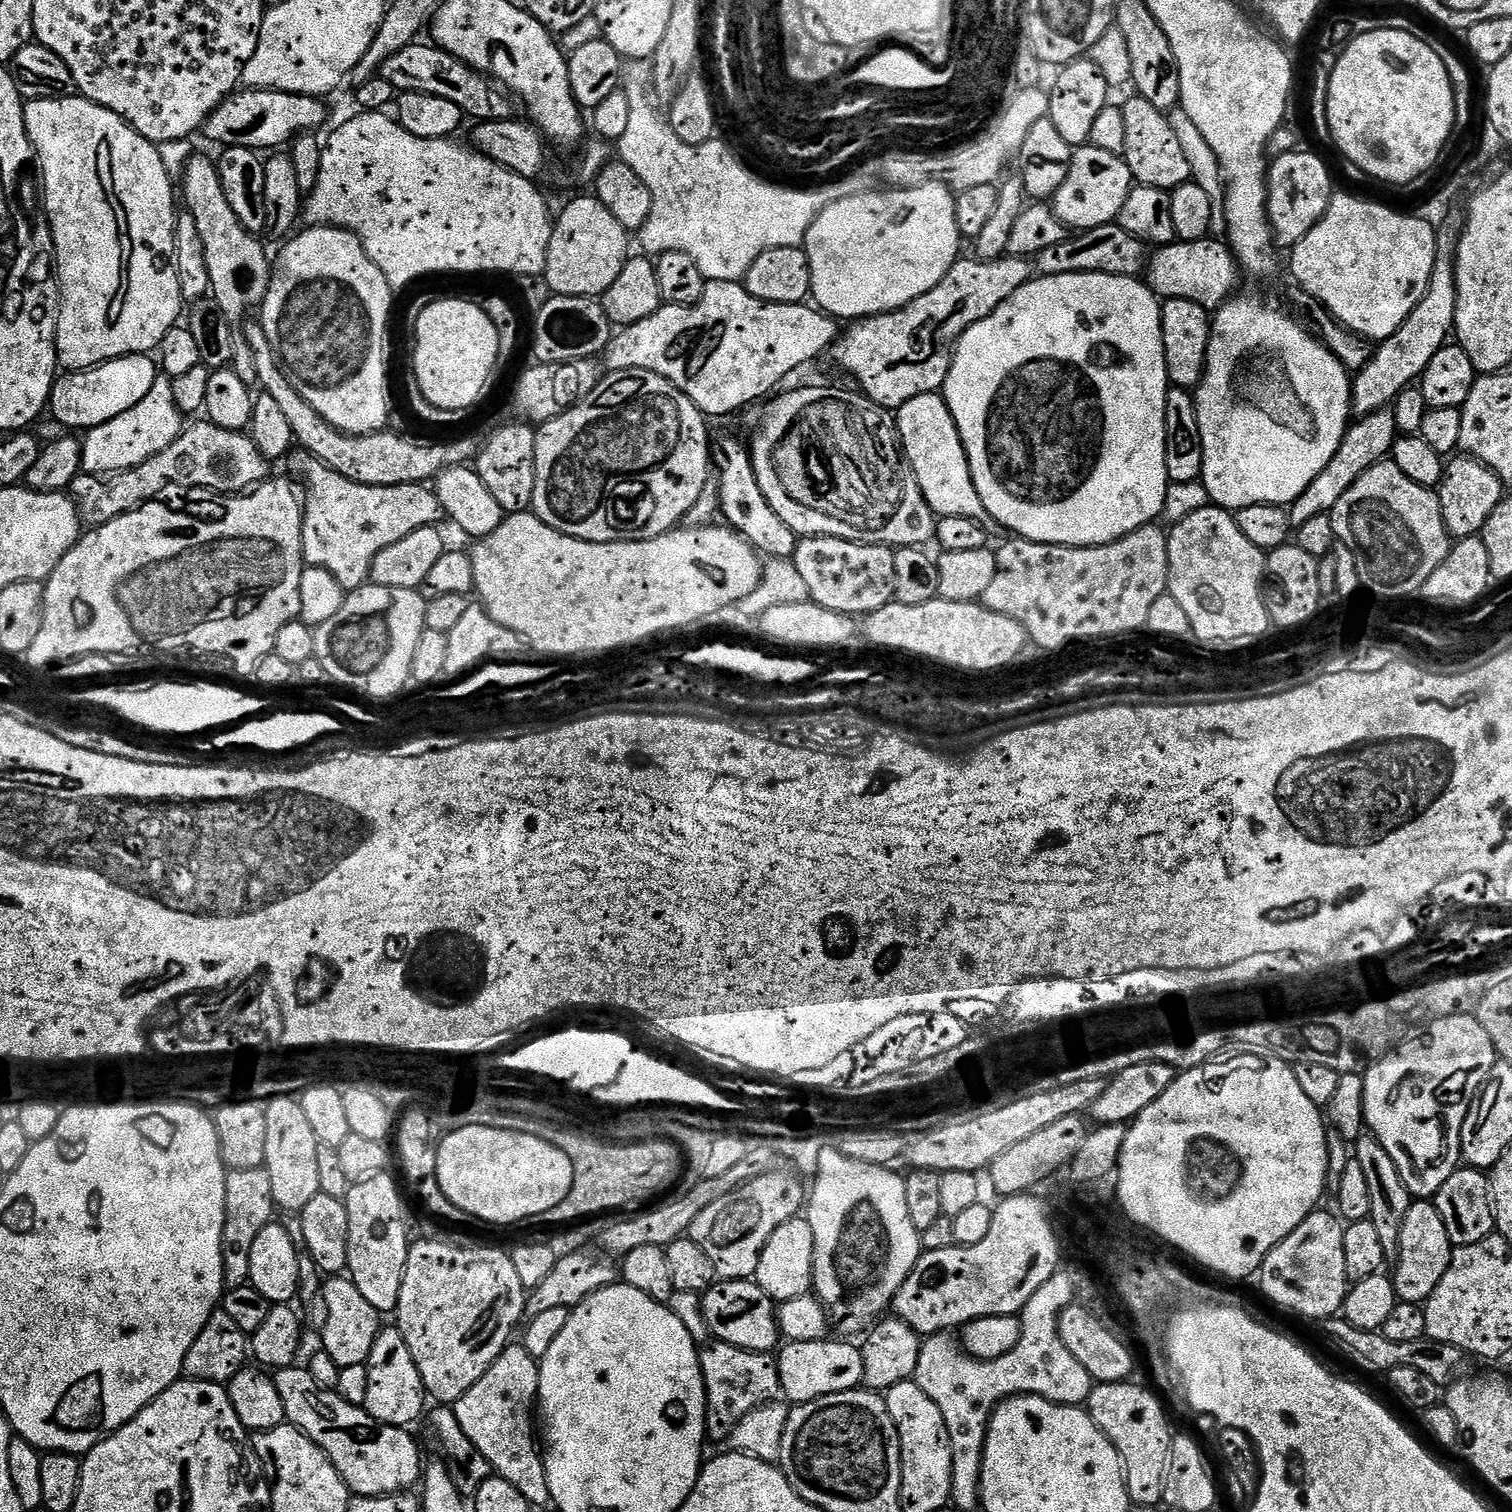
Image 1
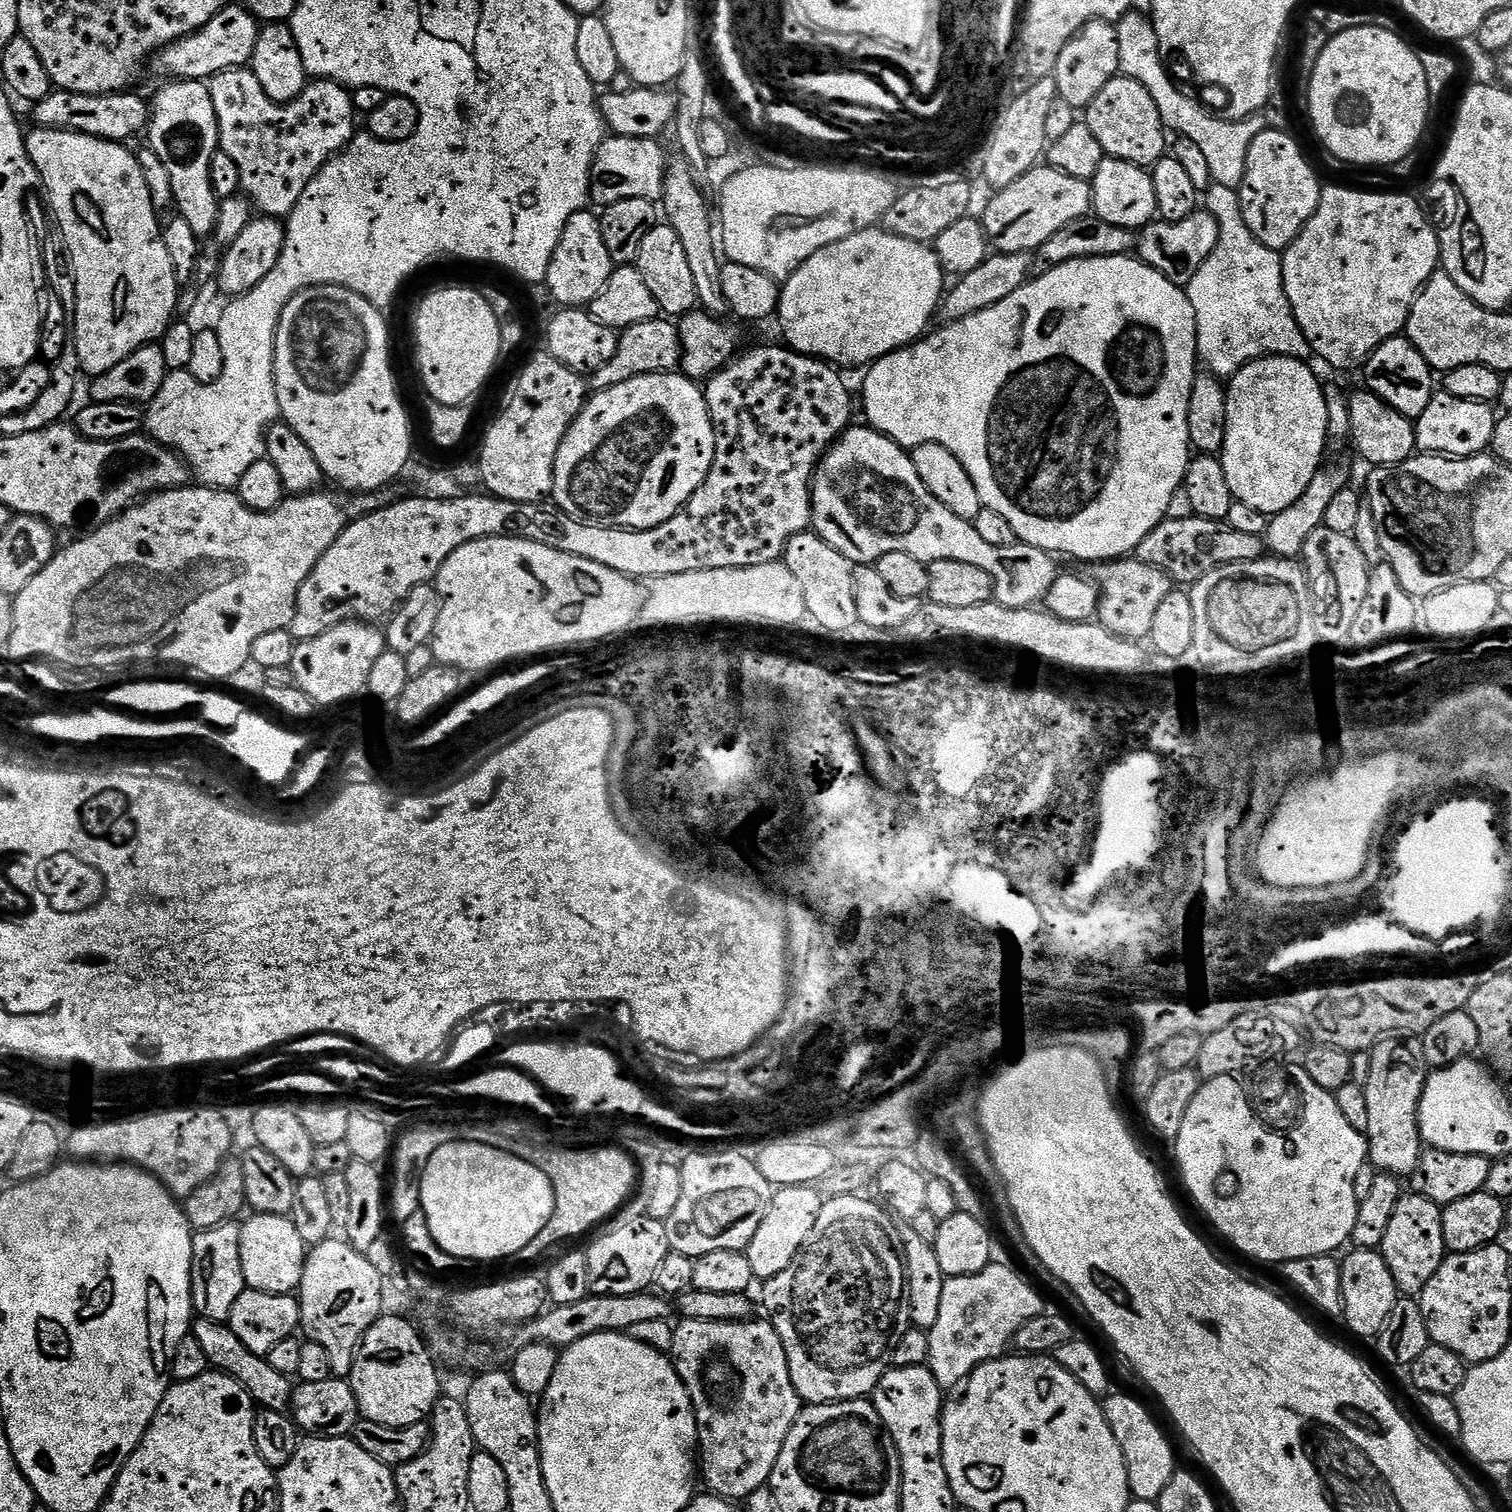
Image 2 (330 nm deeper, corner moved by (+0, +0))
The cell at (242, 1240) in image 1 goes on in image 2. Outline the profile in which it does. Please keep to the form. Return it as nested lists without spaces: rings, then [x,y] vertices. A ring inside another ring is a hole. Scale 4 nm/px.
[[[229,1222],[222,1226],[214,1226],[210,1230],[196,1232],[192,1237],[192,1307],[195,1315],[201,1320],[213,1320],[219,1324],[230,1318],[230,1310],[234,1310],[234,1302],[238,1302],[238,1294],[245,1290],[242,1274],[242,1234],[240,1224]]]

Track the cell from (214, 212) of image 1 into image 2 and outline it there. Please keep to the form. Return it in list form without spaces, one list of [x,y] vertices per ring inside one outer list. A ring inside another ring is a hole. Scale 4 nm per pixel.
[[[177,79],[175,82],[168,82],[164,89],[157,94],[156,97],[151,97],[150,100],[150,119],[146,129],[147,143],[154,150],[154,154],[158,154],[158,158],[162,158],[162,166],[166,166],[166,170],[170,170],[170,186],[172,187],[172,198],[174,201],[175,211],[178,216],[185,219],[190,224],[194,234],[199,238],[208,238],[213,235],[216,226],[216,220],[220,217],[221,201],[216,198],[216,188],[212,185],[212,159],[218,156],[218,149],[220,147],[220,135],[218,134],[218,118],[214,114],[214,102],[210,98],[210,90],[208,84],[203,80],[181,80]]]

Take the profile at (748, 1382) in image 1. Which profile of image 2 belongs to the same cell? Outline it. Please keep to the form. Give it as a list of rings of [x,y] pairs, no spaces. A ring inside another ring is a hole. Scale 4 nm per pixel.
[[[681,1319],[674,1327],[674,1346],[670,1353],[670,1359],[676,1366],[676,1372],[682,1378],[686,1390],[692,1399],[692,1409],[696,1412],[696,1435],[698,1437],[698,1468],[702,1473],[702,1480],[708,1483],[707,1491],[714,1496],[721,1496],[723,1500],[733,1502],[747,1501],[756,1490],[765,1487],[771,1481],[774,1466],[778,1466],[778,1454],[782,1454],[782,1446],[786,1446],[786,1434],[790,1434],[790,1426],[798,1418],[802,1407],[802,1401],[798,1390],[794,1390],[794,1382],[790,1378],[790,1366],[786,1358],[786,1350],[778,1330],[773,1326],[771,1319],[735,1320],[734,1322],[706,1322],[705,1320]]]

